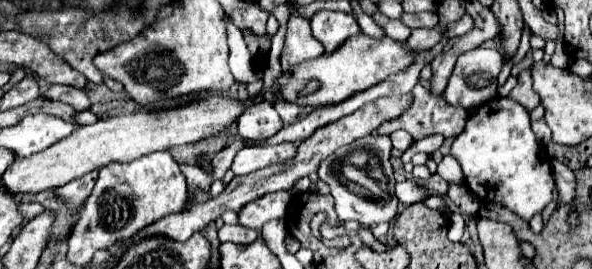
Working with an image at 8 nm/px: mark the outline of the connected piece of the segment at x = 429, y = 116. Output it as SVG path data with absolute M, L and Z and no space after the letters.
M415 84L415 88L409 92L413 96L411 106L393 120L383 122L377 128L377 134L391 134L393 130L407 130L413 140L421 140L431 134L443 134L447 136L459 136L467 122L465 108L449 106L443 96L431 96L421 84Z

